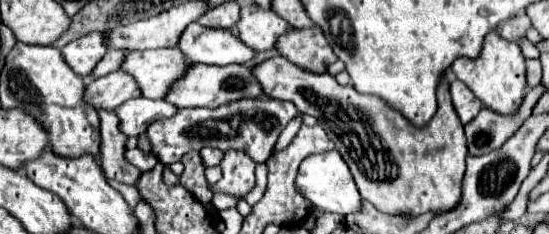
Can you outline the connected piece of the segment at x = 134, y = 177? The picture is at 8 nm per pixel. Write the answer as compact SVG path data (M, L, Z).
M114 111L100 113L100 133L102 133L102 169L108 179L116 179L128 185L134 185L140 177L140 171L126 161L127 136L118 129L118 115Z

